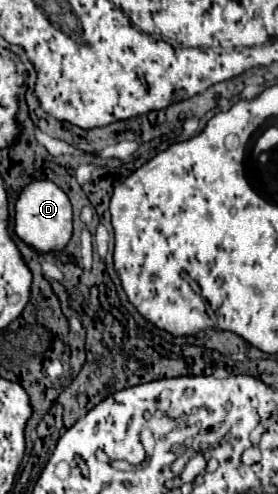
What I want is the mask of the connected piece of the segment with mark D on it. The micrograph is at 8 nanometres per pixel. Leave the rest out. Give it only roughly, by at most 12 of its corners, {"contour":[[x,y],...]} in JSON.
{"contour":[[48,180],[24,188],[16,233],[42,253],[66,247],[72,205]]}

